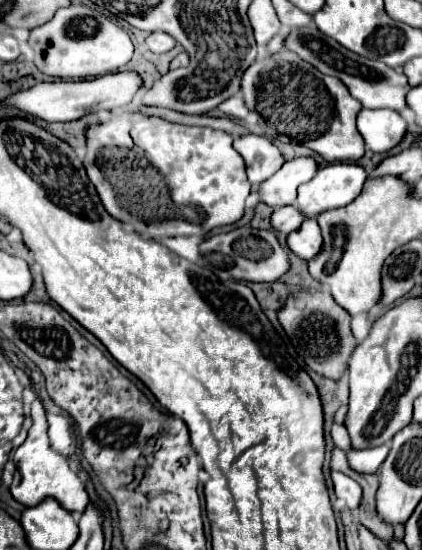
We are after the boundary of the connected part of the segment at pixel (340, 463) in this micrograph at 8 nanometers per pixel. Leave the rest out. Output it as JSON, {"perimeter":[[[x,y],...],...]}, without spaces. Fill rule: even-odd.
{"perimeter":[[[335,448],[335,450],[333,450],[333,458],[331,458],[331,470],[339,470],[339,472],[343,472],[343,474],[347,474],[347,470],[351,470],[351,468],[349,468],[349,464],[347,464],[345,454],[343,454],[339,448]]]}

